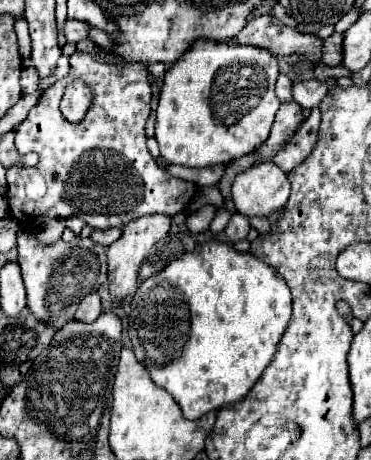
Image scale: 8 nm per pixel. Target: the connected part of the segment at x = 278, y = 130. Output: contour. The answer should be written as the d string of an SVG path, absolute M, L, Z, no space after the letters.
M297 102L281 104L267 142L263 142L255 150L257 152L257 162L271 160L275 156L275 150L279 150L279 146L283 146L283 142L287 138L291 138L291 134L295 134L295 130L299 128L301 122L303 122L303 116L301 116L301 106Z

